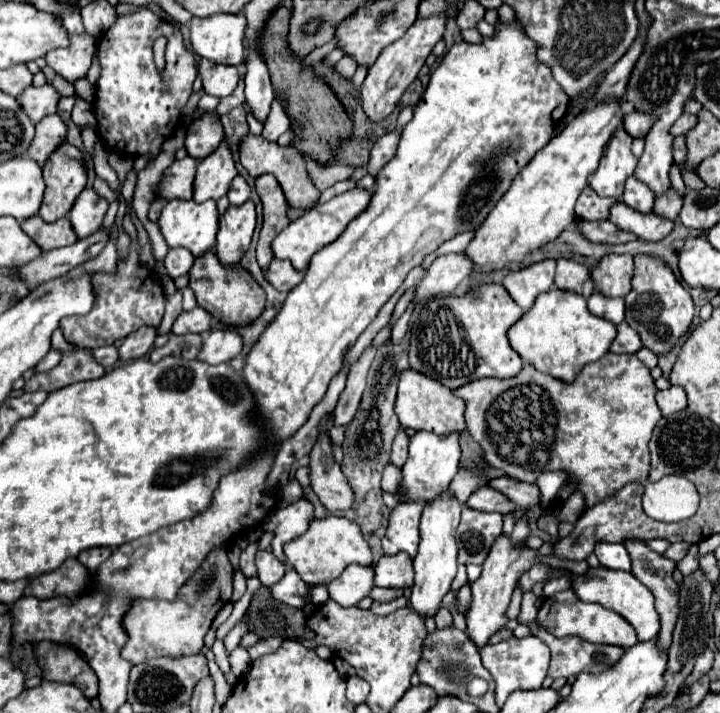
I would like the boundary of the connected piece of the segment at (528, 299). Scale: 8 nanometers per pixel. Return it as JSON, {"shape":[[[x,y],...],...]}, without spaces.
{"shape":[[[547,258],[531,266],[511,270],[503,278],[503,286],[523,310],[529,310],[541,292],[553,288],[553,276],[555,276],[555,260]]]}

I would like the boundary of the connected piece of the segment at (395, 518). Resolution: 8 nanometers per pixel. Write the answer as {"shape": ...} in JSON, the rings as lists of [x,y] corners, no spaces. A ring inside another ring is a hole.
{"shape":[[[424,501],[400,502],[389,514],[389,526],[383,538],[385,554],[407,552],[411,558],[417,554],[419,544],[419,518],[425,508]]]}

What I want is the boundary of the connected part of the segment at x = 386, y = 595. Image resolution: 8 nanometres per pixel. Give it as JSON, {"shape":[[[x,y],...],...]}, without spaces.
{"shape":[[[373,588],[373,592],[369,594],[373,600],[377,600],[377,602],[389,602],[389,600],[393,600],[393,598],[397,598],[397,596],[401,596],[401,588]]]}

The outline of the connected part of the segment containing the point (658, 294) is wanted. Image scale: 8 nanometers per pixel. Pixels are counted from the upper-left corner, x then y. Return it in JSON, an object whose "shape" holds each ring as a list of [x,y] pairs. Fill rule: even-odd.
{"shape":[[[635,256],[633,290],[625,296],[625,302],[625,322],[637,330],[643,346],[657,356],[665,356],[675,348],[675,344],[687,334],[695,316],[691,294],[677,282],[671,268],[649,256]]]}

